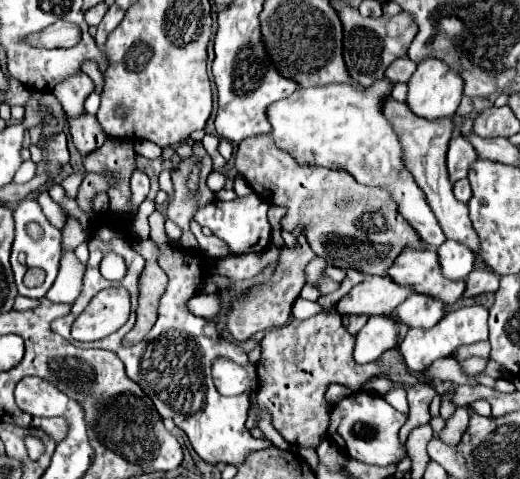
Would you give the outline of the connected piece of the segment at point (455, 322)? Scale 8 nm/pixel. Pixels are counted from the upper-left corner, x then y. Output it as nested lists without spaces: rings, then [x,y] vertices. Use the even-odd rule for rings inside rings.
[[[472,305],[472,307],[462,307],[456,311],[450,311],[432,329],[408,329],[404,341],[400,343],[400,351],[402,351],[406,367],[420,373],[432,361],[454,355],[454,351],[460,345],[470,345],[470,343],[478,343],[478,341],[486,341],[486,339],[488,339],[488,309],[484,309],[480,305]]]

